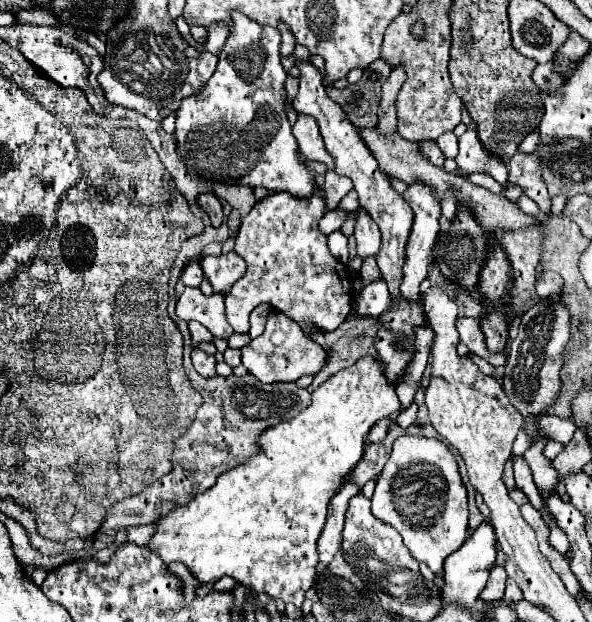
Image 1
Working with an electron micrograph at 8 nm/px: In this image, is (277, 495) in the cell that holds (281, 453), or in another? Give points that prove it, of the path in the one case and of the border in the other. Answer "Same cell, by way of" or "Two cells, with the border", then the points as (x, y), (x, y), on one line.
Same cell, by way of (275, 474)

